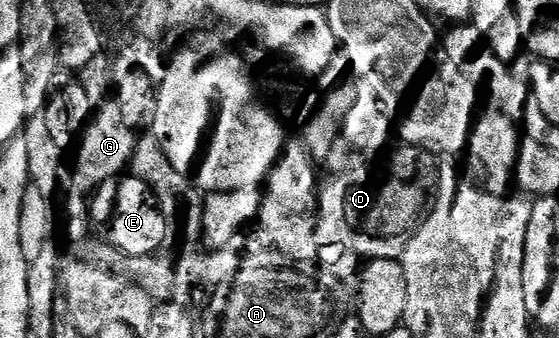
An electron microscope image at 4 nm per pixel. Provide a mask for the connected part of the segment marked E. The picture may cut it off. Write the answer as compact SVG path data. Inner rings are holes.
M120 176L100 185L90 202L90 218L108 233L107 245L130 256L157 253L170 235L168 221L156 205L152 189L142 179L131 176Z

